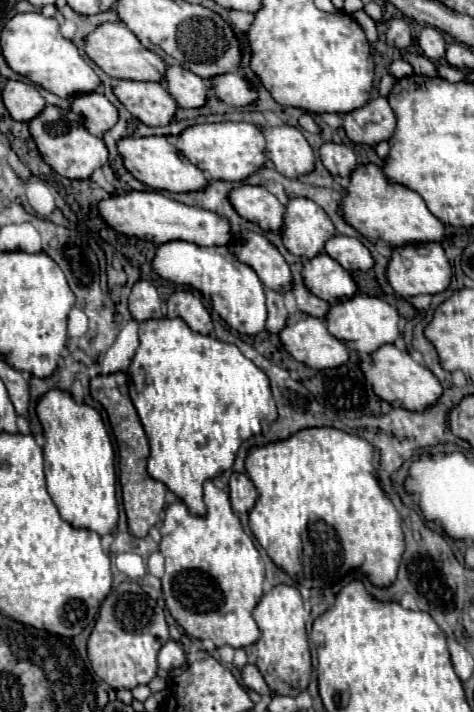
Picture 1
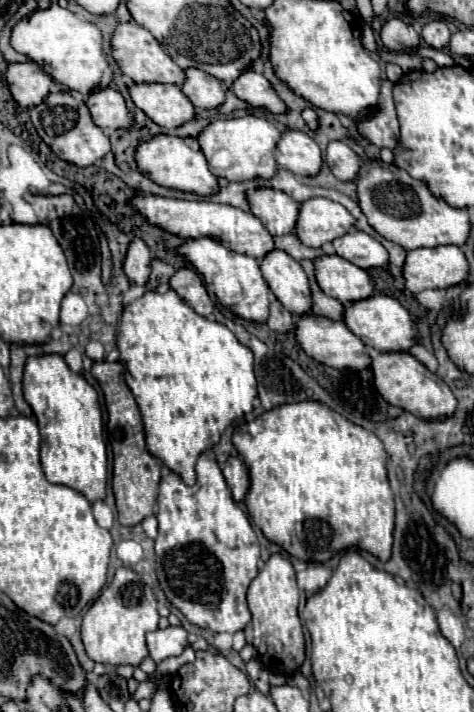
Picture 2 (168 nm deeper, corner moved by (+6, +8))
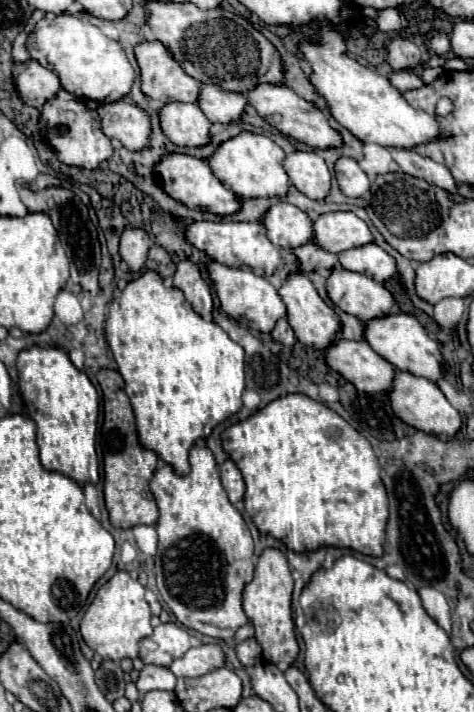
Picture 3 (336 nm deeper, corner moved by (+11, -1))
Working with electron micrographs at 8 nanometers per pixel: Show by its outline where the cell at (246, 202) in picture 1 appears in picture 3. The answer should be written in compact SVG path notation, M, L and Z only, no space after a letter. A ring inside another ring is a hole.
M287 201L275 203L263 215L261 223L265 225L269 241L273 241L273 245L279 245L283 249L295 249L313 239L309 215Z

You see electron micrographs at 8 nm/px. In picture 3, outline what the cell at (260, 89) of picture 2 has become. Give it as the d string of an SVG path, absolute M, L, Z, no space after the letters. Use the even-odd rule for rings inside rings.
M261 83L255 89L251 89L249 93L245 93L245 99L247 99L249 105L253 105L257 109L259 117L269 121L269 125L277 127L283 135L287 135L295 141L303 141L303 143L307 143L309 147L315 147L315 149L327 149L327 147L339 147L341 145L341 135L335 129L329 127L325 115L315 105L297 97L285 85Z

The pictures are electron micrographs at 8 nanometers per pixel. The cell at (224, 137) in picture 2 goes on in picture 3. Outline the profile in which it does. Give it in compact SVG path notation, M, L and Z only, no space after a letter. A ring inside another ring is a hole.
M243 131L227 141L223 141L215 153L207 159L213 175L235 195L247 199L247 197L275 197L285 195L287 187L291 185L287 173L281 167L285 153L283 149L269 137L259 133Z

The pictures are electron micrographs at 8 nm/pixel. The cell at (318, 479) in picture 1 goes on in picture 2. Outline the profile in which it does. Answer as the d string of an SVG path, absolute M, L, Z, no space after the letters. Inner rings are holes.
M304 400L302 404L282 404L282 408L272 408L270 412L264 412L264 414L260 414L254 420L236 426L236 430L232 434L232 444L236 446L240 458L244 460L244 464L248 466L248 472L250 472L250 482L252 484L250 484L250 490L246 494L246 508L248 508L252 520L262 528L262 532L264 532L264 536L268 540L280 544L288 554L292 554L292 556L296 556L300 560L326 562L338 550L350 548L350 546L360 546L362 550L368 550L370 554L378 556L382 562L386 562L390 558L392 530L394 530L394 496L392 496L388 474L386 474L386 452L384 452L384 446L372 432L364 430L362 426L352 424L350 420L340 416L336 410L328 408L326 404L322 404L318 400Z

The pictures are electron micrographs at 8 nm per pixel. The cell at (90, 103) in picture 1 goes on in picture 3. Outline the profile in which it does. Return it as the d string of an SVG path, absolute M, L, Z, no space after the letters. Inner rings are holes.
M115 101L99 105L97 113L101 117L101 131L107 137L121 141L129 151L141 151L147 147L151 121L145 111L129 101Z

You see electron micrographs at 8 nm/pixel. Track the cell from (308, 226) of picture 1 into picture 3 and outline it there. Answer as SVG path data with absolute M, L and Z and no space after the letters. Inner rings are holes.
M323 213L313 221L313 243L329 253L341 253L371 241L367 223L355 213Z

